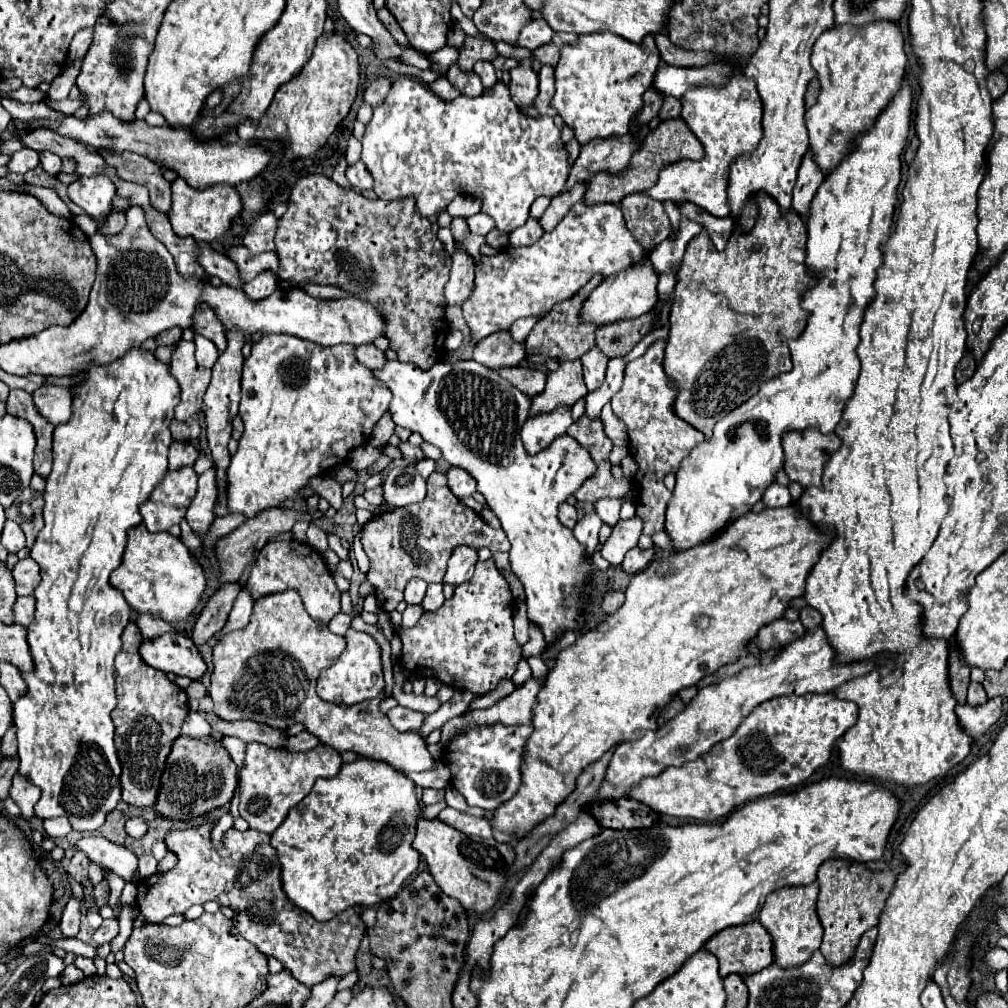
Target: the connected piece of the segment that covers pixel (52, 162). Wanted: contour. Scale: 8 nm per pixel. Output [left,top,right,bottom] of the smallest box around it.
[41,151,63,175]

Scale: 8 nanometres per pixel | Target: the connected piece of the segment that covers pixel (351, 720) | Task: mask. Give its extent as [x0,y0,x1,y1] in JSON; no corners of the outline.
[209,589,435,773]

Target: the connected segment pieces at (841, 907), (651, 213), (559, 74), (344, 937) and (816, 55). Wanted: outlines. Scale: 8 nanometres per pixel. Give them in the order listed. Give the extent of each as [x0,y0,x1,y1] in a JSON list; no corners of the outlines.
[[817,859,903,965],[621,193,669,253],[551,33,659,145],[137,823,365,987],[805,23,907,173]]

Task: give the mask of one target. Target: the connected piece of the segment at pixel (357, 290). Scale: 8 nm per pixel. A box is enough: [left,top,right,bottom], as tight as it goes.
[275,175,451,369]

